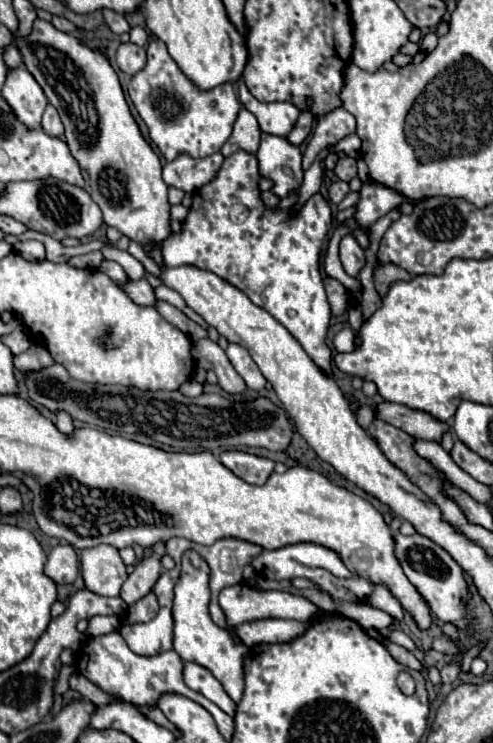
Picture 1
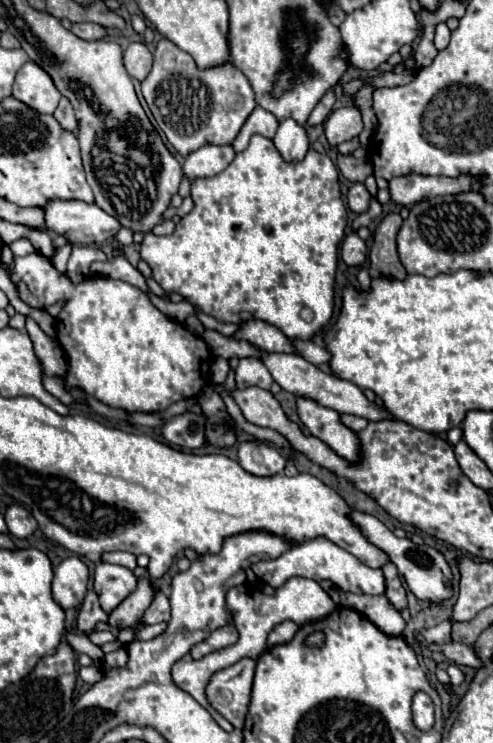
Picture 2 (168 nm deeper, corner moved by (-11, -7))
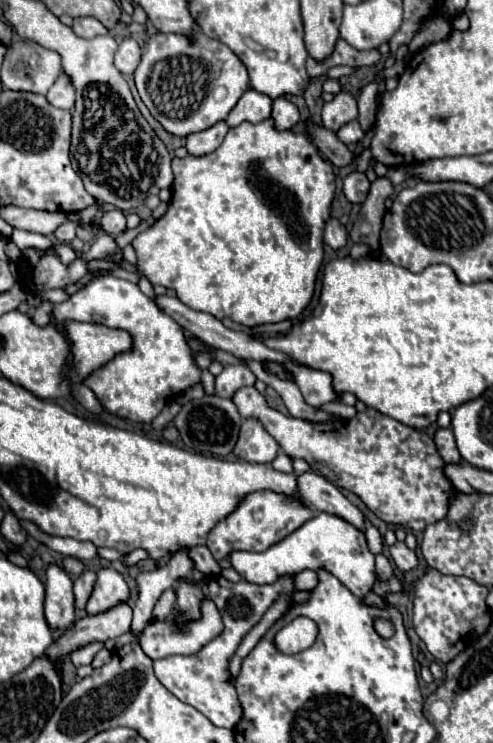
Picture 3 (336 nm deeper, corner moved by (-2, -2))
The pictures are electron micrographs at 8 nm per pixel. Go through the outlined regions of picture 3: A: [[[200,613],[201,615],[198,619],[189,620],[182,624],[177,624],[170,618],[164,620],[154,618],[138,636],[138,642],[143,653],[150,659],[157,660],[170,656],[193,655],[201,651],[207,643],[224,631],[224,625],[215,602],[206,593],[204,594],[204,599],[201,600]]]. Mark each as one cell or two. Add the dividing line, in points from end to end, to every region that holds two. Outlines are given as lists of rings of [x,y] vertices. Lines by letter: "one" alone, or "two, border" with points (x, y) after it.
A: one

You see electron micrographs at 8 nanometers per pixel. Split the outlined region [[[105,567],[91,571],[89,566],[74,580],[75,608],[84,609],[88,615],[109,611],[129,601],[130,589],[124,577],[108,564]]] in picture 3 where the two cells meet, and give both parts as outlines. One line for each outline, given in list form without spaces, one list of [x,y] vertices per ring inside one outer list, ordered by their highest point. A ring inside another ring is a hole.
[[[107,564],[106,569],[97,569],[97,580],[84,611],[88,615],[97,615],[109,611],[120,603],[129,601],[130,589],[124,577]]]
[[[91,566],[87,567],[86,571],[83,571],[83,573],[74,580],[75,608],[80,610],[86,607],[97,580],[97,569],[94,568],[91,571],[91,568]]]

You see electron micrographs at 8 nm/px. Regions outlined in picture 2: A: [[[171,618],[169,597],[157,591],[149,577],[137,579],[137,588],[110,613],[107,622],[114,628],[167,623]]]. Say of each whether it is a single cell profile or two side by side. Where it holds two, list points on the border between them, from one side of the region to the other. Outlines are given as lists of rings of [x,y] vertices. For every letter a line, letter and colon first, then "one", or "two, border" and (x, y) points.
A: two, border (157, 591), (139, 618), (138, 623), (140, 625)

